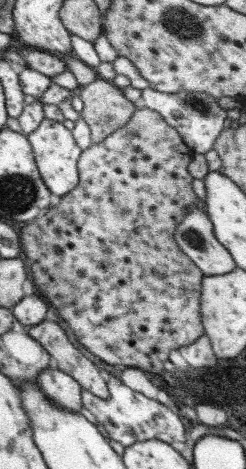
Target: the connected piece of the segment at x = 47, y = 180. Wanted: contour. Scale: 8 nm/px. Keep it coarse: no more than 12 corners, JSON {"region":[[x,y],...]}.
{"region":[[44,118],[27,135],[50,194],[77,184],[81,149],[62,122]]}

